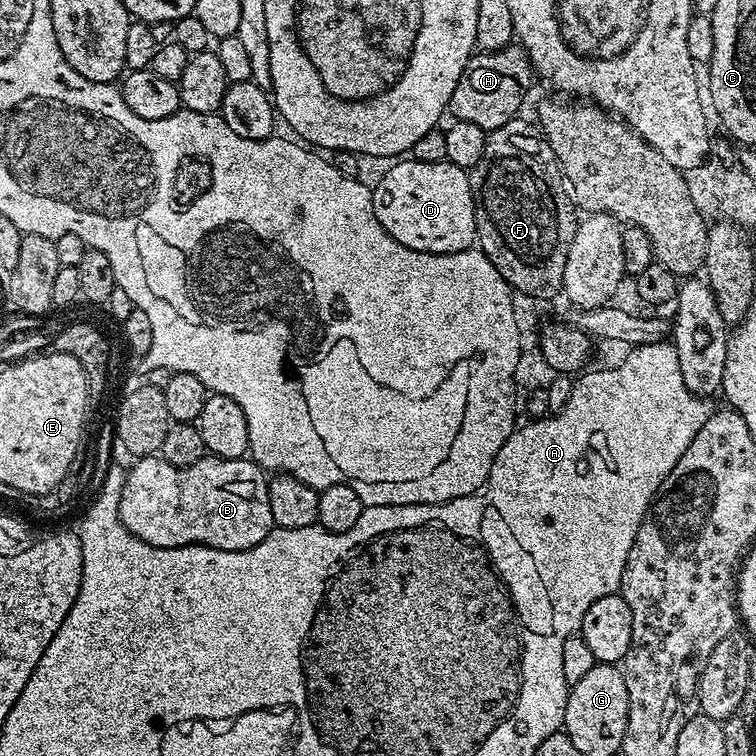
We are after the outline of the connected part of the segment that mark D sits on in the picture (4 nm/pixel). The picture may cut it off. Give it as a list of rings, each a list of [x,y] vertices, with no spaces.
[[[404,159],[396,162],[372,188],[372,209],[382,230],[386,230],[390,238],[402,242],[402,246],[419,252],[465,252],[467,248],[473,247],[476,239],[476,207],[468,185],[469,173],[447,162],[431,164]]]

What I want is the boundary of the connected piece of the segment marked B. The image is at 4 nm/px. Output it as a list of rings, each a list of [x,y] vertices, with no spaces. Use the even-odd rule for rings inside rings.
[[[206,454],[190,466],[175,468],[154,455],[141,456],[133,464],[120,488],[120,523],[150,546],[204,544],[219,552],[244,552],[258,546],[273,527],[266,480],[251,459],[223,460]]]

